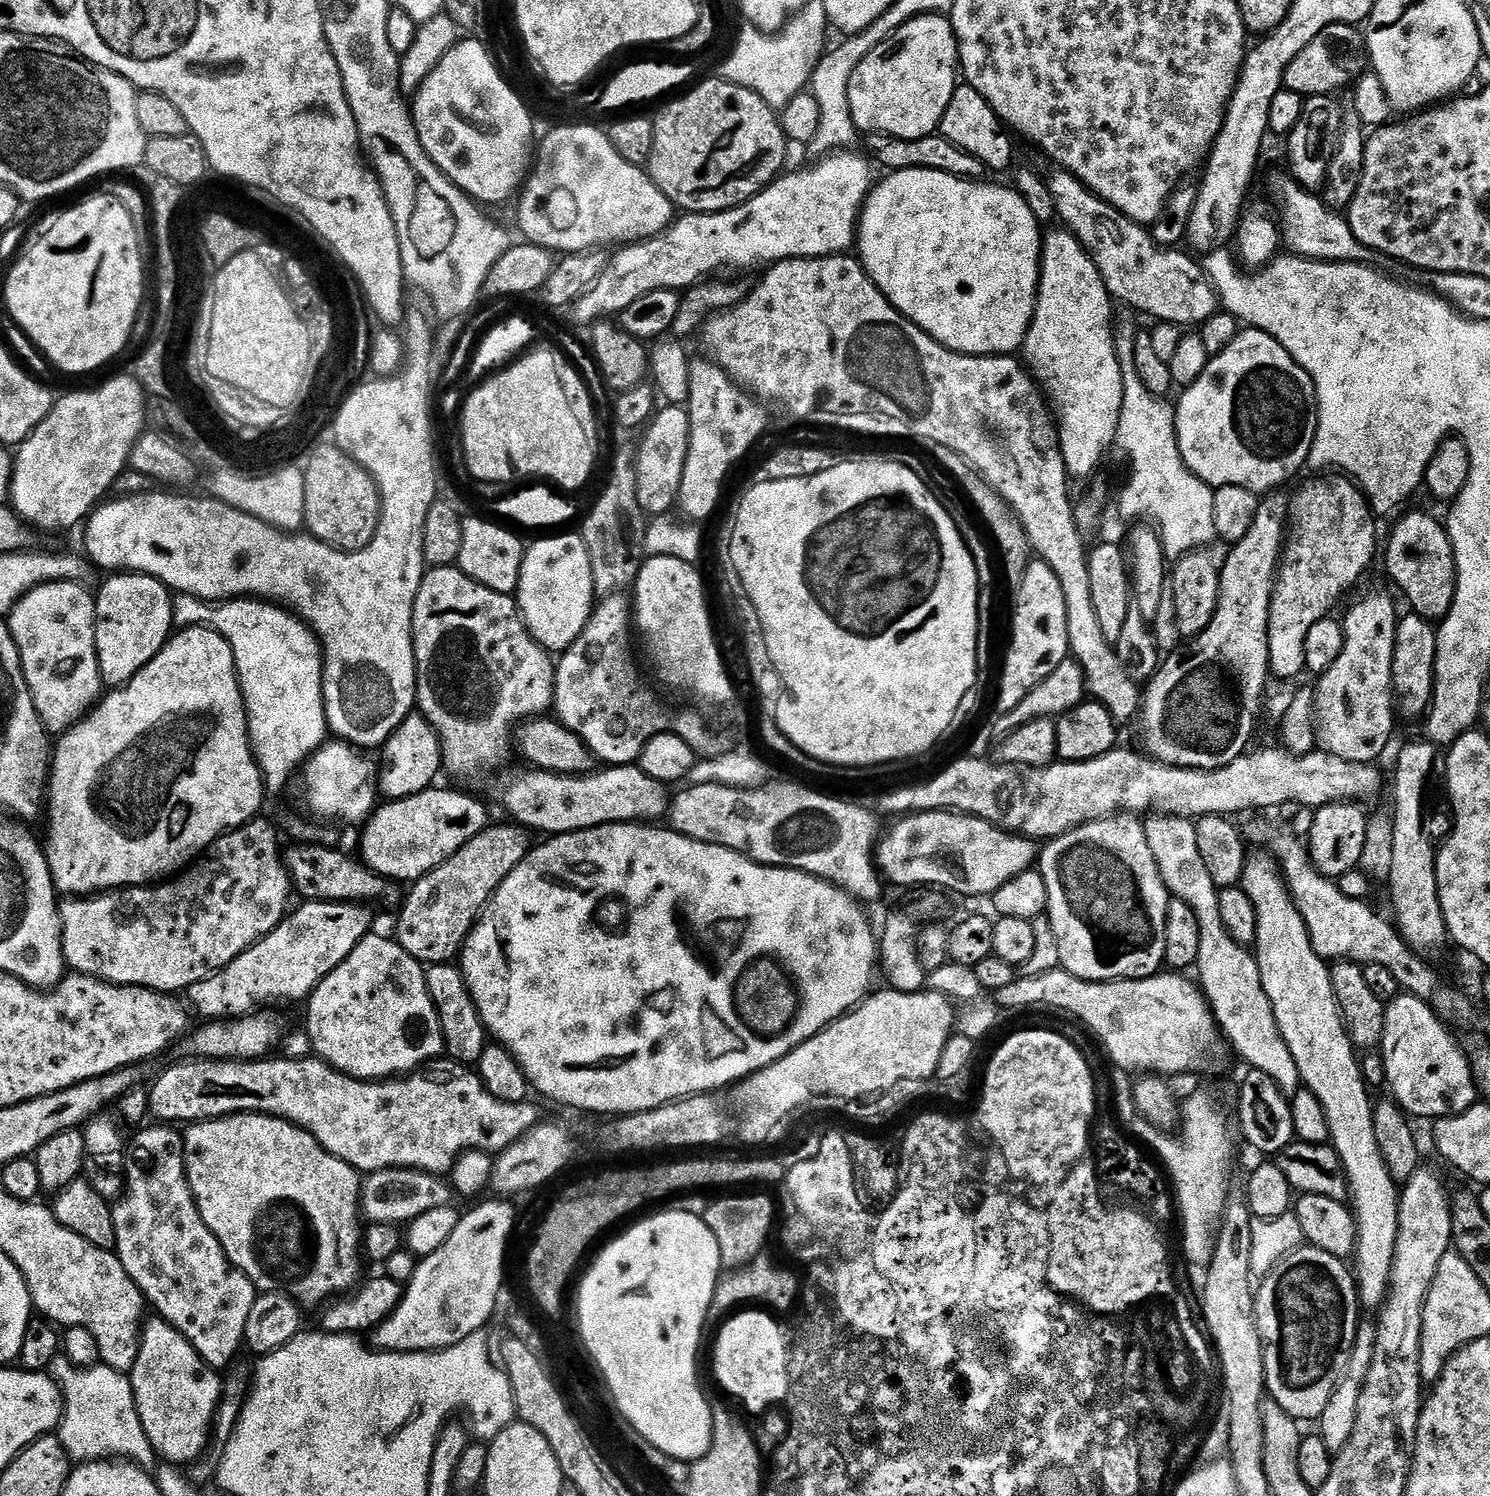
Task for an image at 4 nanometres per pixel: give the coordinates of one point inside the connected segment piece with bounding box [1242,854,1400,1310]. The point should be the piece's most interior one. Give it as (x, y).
(1297, 980)

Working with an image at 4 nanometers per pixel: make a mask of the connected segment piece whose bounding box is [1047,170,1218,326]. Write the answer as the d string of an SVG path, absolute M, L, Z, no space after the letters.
M1063 170L1053 173L1047 177L1047 182L1050 194L1056 199L1059 223L1064 223L1061 225L1076 235L1094 266L1098 266L1113 301L1177 326L1199 326L1218 311L1216 288L1197 261L1195 264L1181 250L1157 247L1145 225L1123 216L1101 196L1095 196L1076 176Z

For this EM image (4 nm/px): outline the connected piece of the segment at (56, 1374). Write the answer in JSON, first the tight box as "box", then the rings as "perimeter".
{"box":[49,1355,157,1470],"perimeter":[[[64,1355],[56,1356],[49,1368],[52,1378],[59,1384],[64,1397],[64,1415],[57,1431],[60,1444],[67,1451],[70,1460],[77,1463],[88,1463],[94,1460],[127,1460],[145,1470],[157,1467],[156,1451],[150,1446],[150,1438],[146,1438],[146,1430],[142,1430],[142,1418],[138,1418],[138,1406],[134,1398],[131,1379],[123,1372],[115,1372],[104,1364],[95,1364],[90,1368],[79,1368],[70,1363]]]}

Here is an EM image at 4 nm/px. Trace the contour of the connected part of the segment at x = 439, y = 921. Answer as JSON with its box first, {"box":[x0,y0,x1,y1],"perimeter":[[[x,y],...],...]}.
{"box":[394,822,534,966],"perimeter":[[[515,822],[507,823],[493,823],[486,830],[482,830],[482,834],[470,838],[470,842],[466,842],[466,846],[446,858],[446,862],[442,862],[411,885],[412,893],[409,896],[407,893],[399,905],[400,921],[396,924],[396,932],[394,931],[394,938],[400,943],[402,950],[406,950],[406,954],[410,954],[425,966],[446,964],[459,957],[464,949],[464,940],[472,933],[472,927],[480,919],[484,907],[492,900],[498,886],[502,886],[510,870],[514,870],[514,866],[518,866],[518,862],[522,862],[522,858],[526,858],[526,854],[534,847],[529,829]]]}

